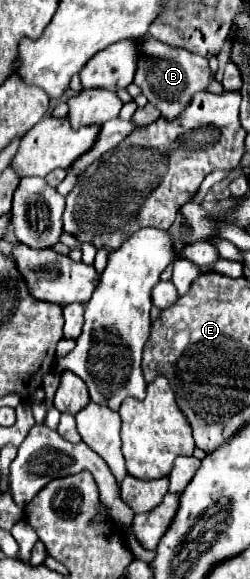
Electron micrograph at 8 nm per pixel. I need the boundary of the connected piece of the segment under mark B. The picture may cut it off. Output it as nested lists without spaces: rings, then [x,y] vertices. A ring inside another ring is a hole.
[[[147,33],[147,45],[143,45],[143,61],[139,63],[133,83],[139,85],[149,103],[161,111],[161,117],[169,121],[175,119],[191,103],[197,91],[211,91],[211,93],[223,91],[223,85],[215,79],[215,75],[209,69],[207,57],[191,53],[187,49],[165,45],[153,39],[149,33]]]

